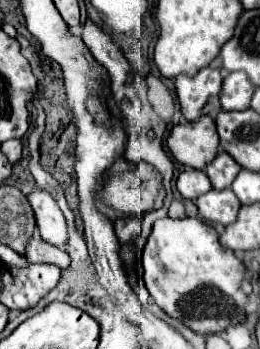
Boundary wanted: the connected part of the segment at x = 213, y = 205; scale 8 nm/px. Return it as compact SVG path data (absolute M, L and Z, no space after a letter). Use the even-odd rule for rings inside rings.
M211 189L209 193L201 195L197 201L199 207L199 217L207 223L221 223L221 225L229 225L231 221L237 219L239 213L239 199L235 197L235 193L231 189Z

